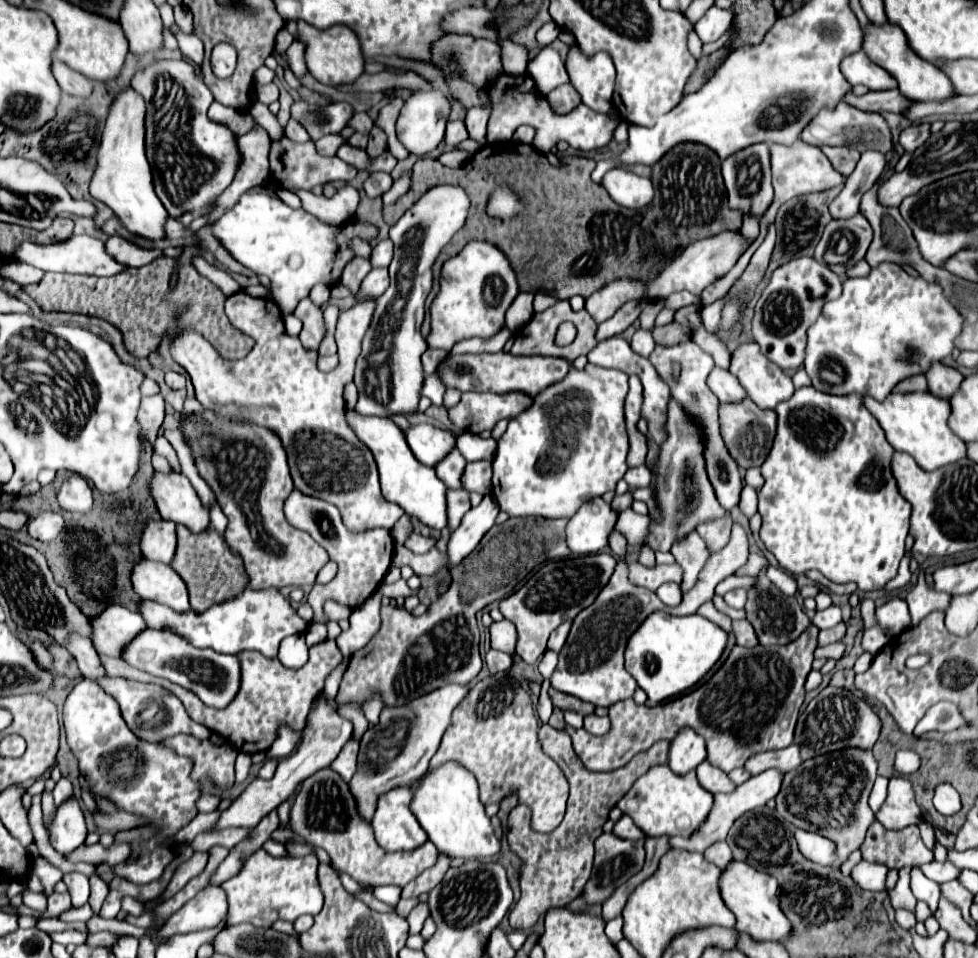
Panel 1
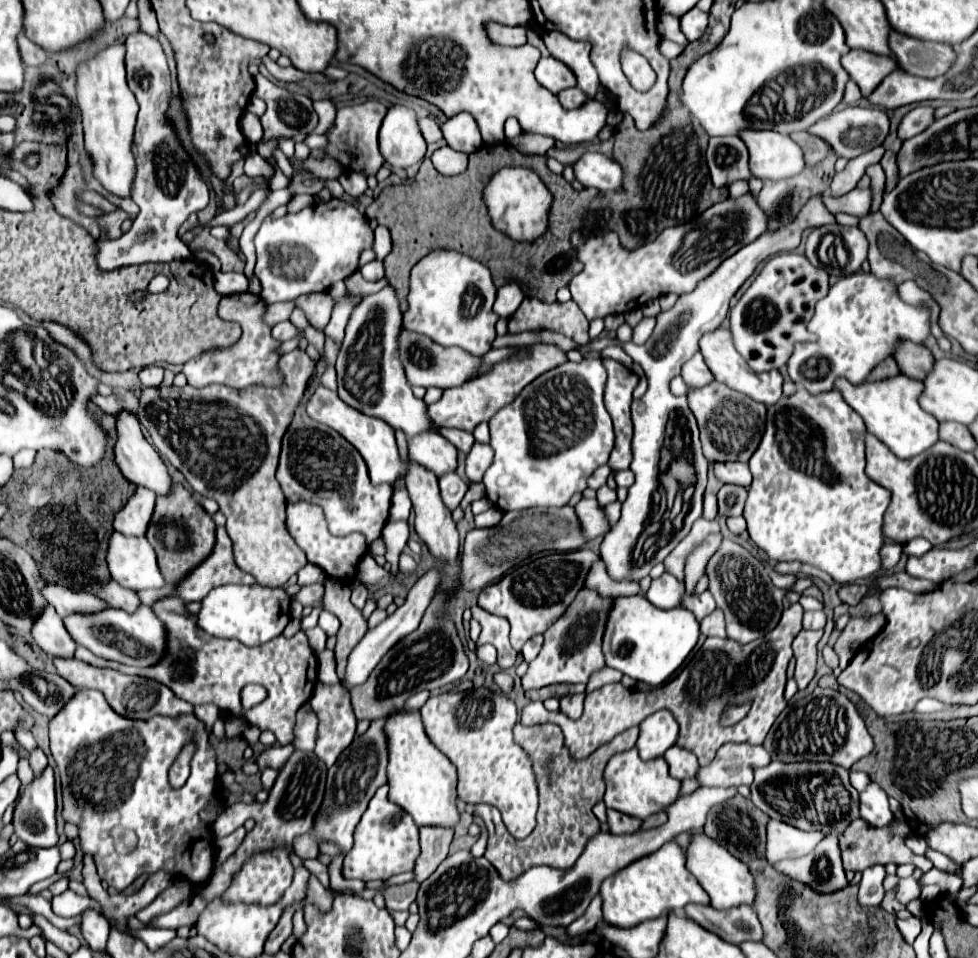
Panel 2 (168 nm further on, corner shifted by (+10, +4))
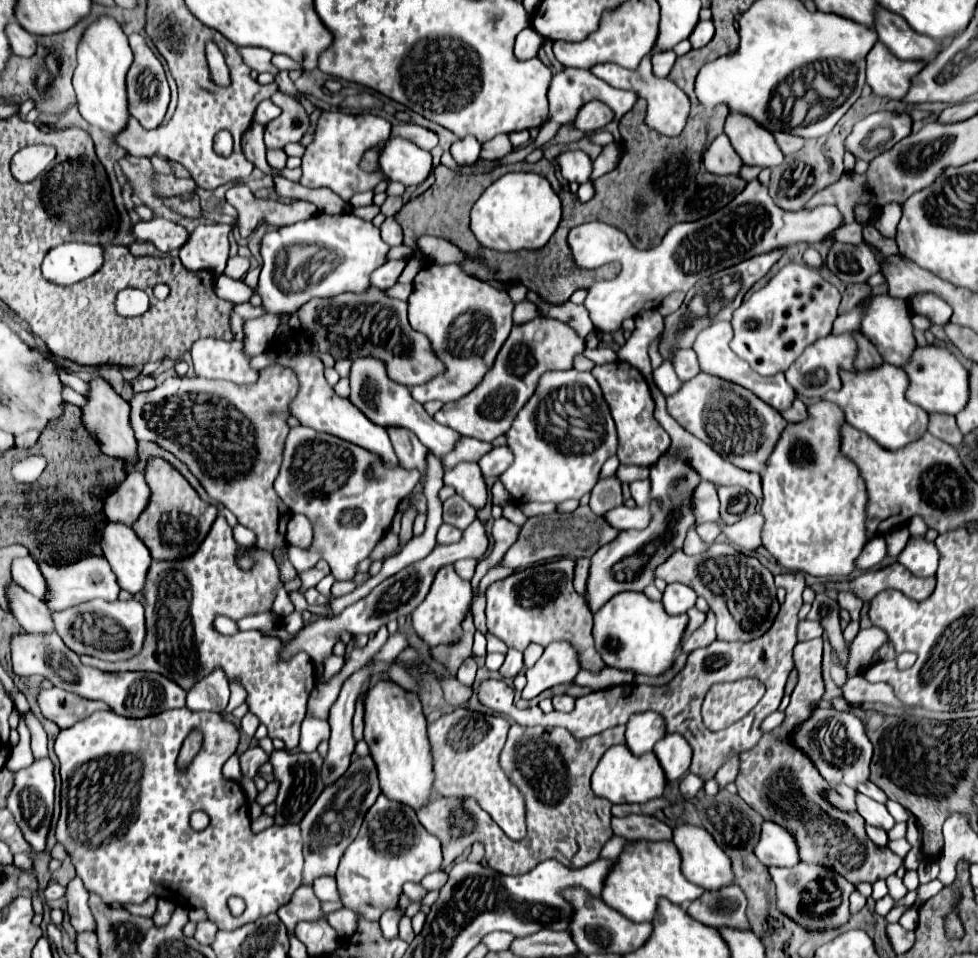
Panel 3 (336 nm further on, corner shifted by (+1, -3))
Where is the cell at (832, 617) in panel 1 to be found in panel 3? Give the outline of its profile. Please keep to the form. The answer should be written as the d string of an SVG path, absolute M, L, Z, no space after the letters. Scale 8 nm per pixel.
M801 620L799 624L799 640L813 640L823 636L823 624L821 622L811 622L811 620Z

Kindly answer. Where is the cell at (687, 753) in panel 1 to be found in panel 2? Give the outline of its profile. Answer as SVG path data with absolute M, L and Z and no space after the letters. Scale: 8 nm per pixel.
M666 709L648 715L640 725L640 735L636 741L636 749L640 759L656 759L662 757L668 747L672 747L678 739L678 723L672 713Z

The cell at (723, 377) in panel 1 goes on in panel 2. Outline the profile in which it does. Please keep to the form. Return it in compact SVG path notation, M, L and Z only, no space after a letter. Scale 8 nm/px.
M694 353L694 357L688 359L682 365L682 373L680 375L690 387L702 387L702 385L706 385L706 383L710 383L714 379L700 353Z

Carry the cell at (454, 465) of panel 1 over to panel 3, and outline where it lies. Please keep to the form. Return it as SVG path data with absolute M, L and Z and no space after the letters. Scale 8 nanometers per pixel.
M451 496L443 502L443 520L457 528L467 528L475 518L475 508L461 496Z

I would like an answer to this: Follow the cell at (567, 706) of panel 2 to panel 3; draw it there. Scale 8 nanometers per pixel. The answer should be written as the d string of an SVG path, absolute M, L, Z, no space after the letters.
M555 696L553 706L559 712L573 712L575 710L575 698L571 698L571 696Z

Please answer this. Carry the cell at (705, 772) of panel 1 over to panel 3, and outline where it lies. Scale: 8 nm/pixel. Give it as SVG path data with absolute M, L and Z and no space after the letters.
M669 734L665 736L665 740L661 740L661 744L657 744L655 756L661 762L665 776L671 782L679 782L689 772L693 760L693 748L683 740L683 736Z

